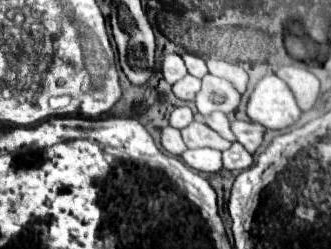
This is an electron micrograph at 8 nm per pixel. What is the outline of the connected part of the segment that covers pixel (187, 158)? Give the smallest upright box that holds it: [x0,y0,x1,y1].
[182,148,224,174]

